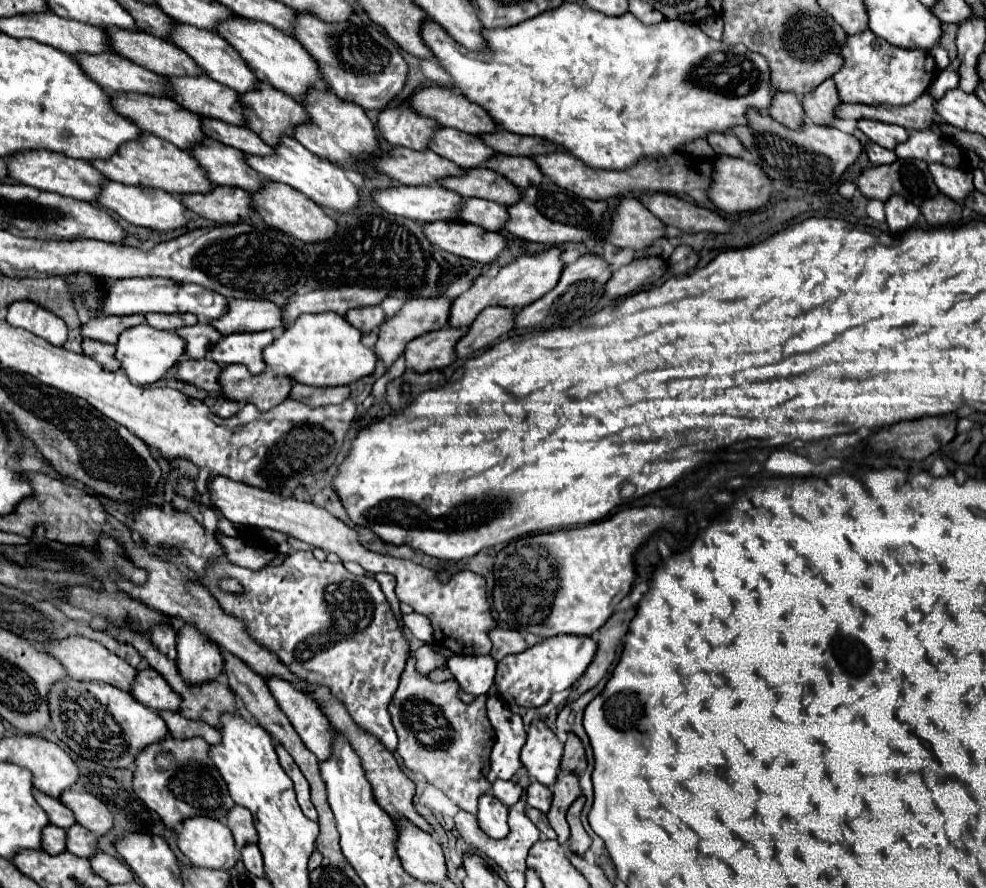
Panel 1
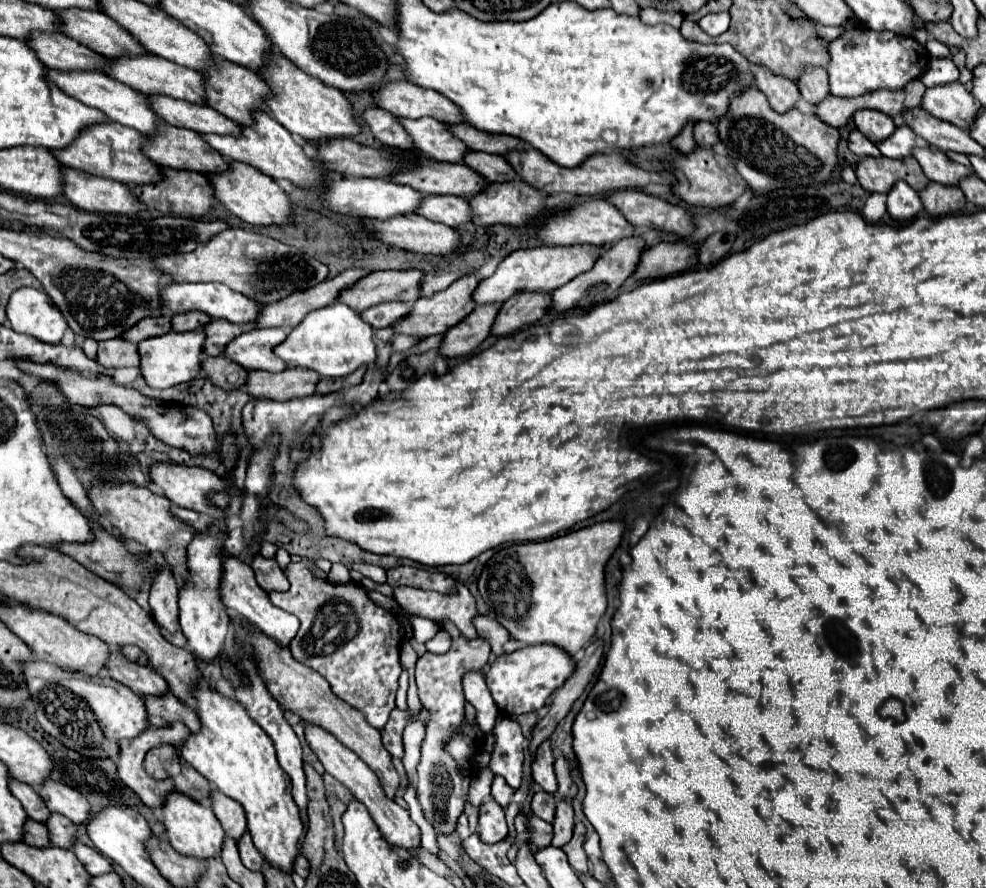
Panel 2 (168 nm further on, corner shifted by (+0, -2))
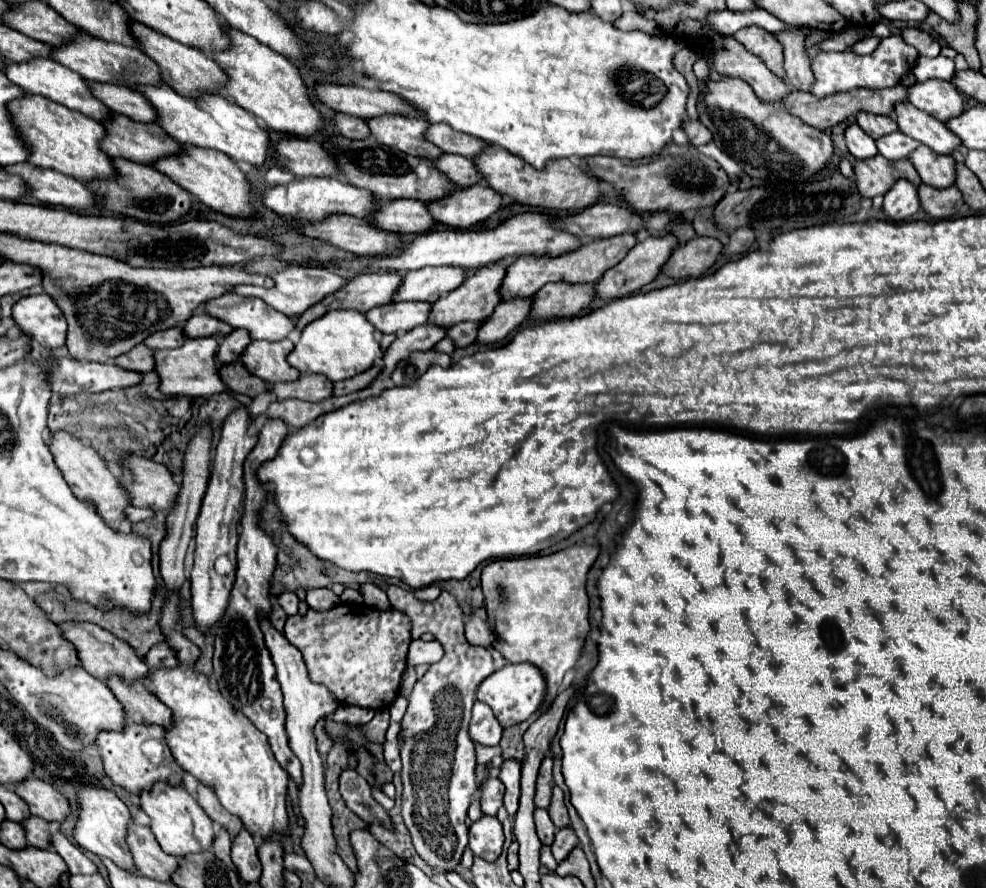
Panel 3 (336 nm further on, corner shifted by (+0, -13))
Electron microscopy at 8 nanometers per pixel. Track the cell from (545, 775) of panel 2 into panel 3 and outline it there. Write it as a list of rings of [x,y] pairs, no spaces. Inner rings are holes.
[[[546,756],[540,766],[540,774],[536,780],[536,806],[548,808],[552,798],[552,758]]]

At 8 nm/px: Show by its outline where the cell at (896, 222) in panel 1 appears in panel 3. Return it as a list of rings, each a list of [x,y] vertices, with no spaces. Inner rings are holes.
[[[898,180],[884,196],[884,216],[892,222],[906,222],[910,220],[920,208],[916,186],[908,180]]]

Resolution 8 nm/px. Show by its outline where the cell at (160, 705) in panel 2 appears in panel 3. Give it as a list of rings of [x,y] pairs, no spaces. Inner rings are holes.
[[[112,676],[106,686],[122,702],[126,710],[126,722],[158,724],[164,728],[170,728],[170,724],[174,724],[174,716],[170,714],[166,704],[162,704],[154,694],[150,694],[150,690],[146,690],[142,682],[134,682],[128,686],[116,676]]]

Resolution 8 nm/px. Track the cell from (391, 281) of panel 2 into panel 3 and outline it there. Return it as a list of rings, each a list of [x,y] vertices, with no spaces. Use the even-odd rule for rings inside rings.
[[[426,266],[406,272],[392,302],[436,302],[464,282],[464,270],[454,266]]]

